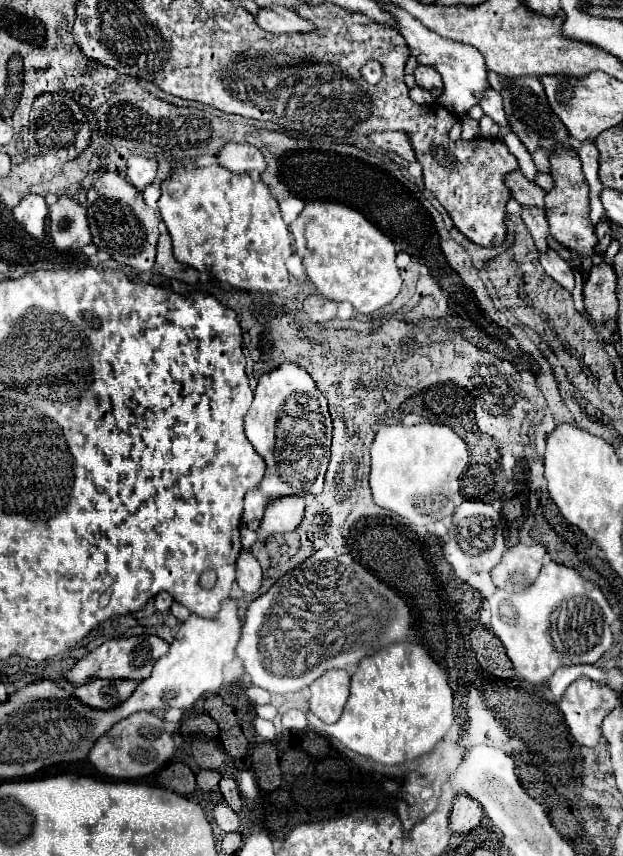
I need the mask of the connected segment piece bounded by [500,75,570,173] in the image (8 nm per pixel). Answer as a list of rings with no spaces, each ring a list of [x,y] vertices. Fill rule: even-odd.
[[[522,75],[522,77],[502,77],[502,101],[504,101],[504,111],[506,111],[506,117],[508,117],[508,123],[510,123],[510,129],[518,135],[518,139],[524,143],[526,151],[532,155],[532,161],[536,163],[536,169],[538,171],[544,171],[548,173],[550,171],[550,153],[554,151],[554,147],[558,143],[570,147],[570,135],[566,131],[566,127],[562,125],[562,121],[556,117],[556,113],[550,109],[548,101],[546,101],[546,93],[544,93],[544,87],[540,83],[538,77],[528,77],[528,75]]]

